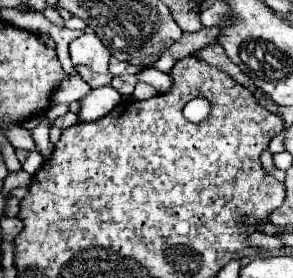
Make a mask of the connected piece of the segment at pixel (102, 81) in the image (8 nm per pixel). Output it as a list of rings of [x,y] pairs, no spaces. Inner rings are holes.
[[[82,34],[72,40],[70,58],[90,88],[102,88],[112,82],[112,74],[108,72],[110,52],[96,34]]]

